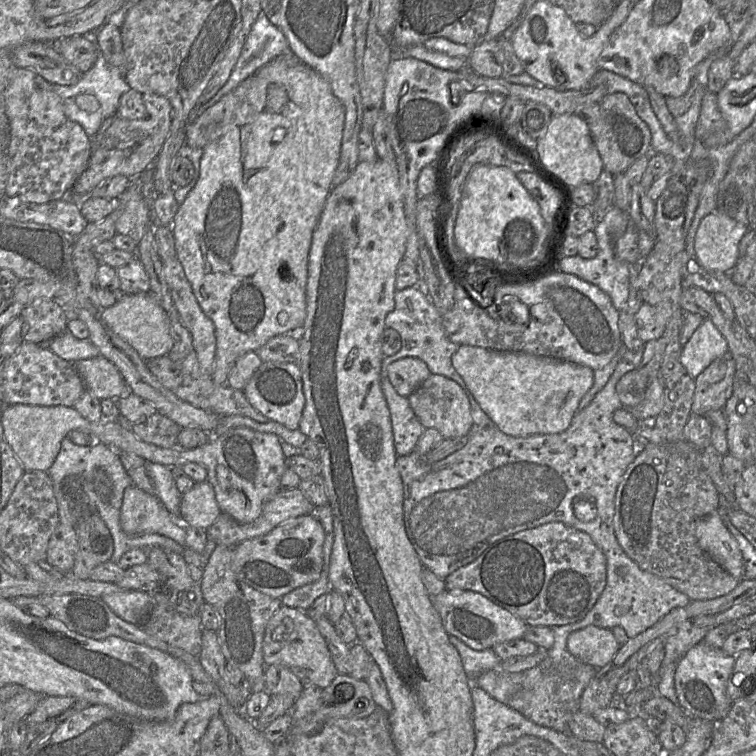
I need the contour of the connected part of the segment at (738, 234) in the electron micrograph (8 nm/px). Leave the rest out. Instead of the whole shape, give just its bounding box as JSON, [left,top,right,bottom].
[694,209,747,272]

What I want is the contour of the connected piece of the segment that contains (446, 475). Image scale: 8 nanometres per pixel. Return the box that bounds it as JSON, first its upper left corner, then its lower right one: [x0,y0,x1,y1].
[381,286,691,668]

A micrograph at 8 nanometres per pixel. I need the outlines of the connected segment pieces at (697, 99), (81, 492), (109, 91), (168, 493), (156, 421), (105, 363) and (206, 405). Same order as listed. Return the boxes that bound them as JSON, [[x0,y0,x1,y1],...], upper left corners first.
[[665,54,721,145],[62,474,114,580],[53,54,131,138],[145,460,182,520],[132,412,182,448],[74,355,133,400],[146,350,269,422]]

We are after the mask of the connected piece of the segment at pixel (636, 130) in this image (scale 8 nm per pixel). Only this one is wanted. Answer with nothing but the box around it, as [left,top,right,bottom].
[588,92,651,175]

